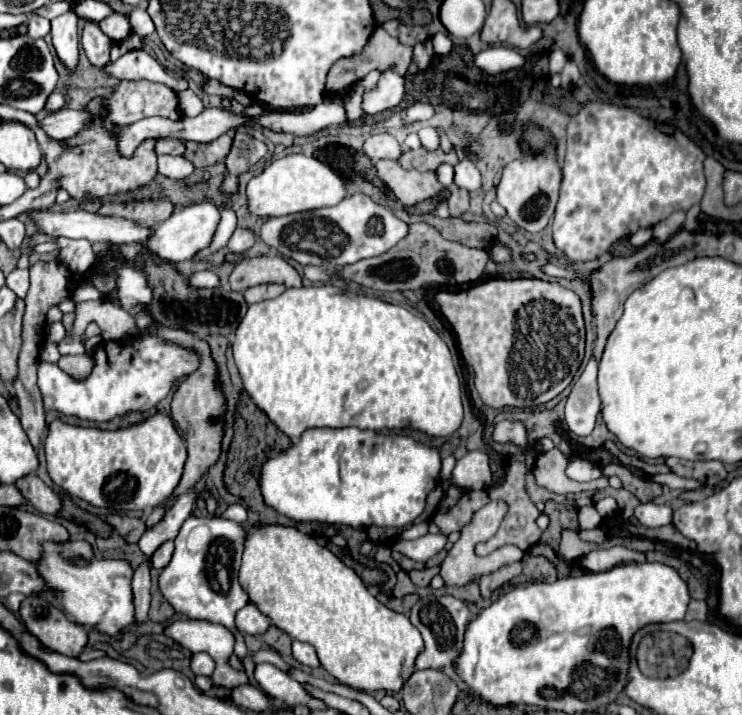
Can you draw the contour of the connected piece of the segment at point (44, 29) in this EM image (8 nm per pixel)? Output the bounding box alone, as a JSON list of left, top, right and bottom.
[28,16,50,38]

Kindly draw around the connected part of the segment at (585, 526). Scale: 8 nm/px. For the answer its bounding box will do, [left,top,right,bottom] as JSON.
[578,506,600,530]

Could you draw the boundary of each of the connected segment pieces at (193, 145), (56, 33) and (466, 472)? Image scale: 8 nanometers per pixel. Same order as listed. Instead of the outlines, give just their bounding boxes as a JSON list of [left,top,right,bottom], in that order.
[[184,134,232,168],[52,10,80,70],[446,450,492,490]]

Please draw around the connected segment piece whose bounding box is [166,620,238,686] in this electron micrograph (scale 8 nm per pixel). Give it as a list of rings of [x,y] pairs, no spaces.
[[[178,620],[166,628],[166,634],[190,652],[210,652],[216,662],[216,670],[210,676],[214,686],[222,686],[222,680],[232,682],[238,678],[238,672],[230,666],[236,638],[228,628],[204,620]]]

